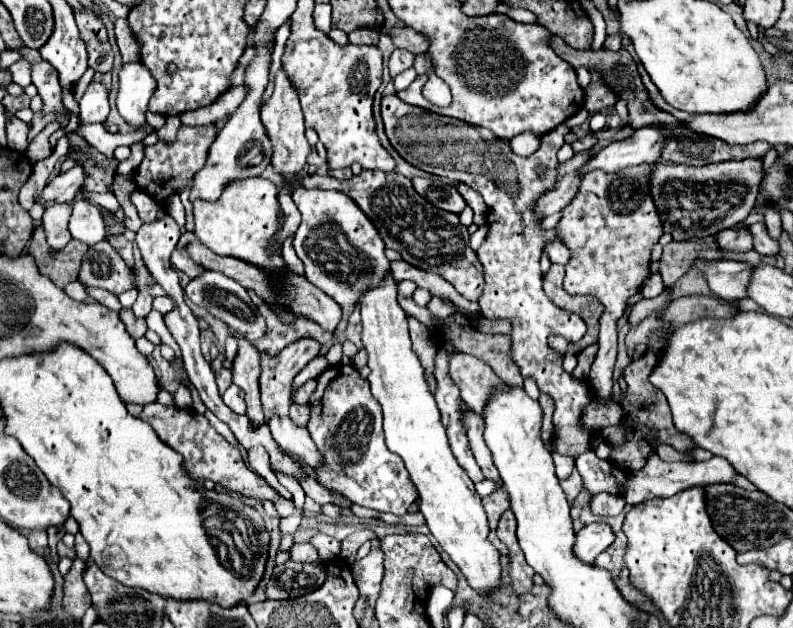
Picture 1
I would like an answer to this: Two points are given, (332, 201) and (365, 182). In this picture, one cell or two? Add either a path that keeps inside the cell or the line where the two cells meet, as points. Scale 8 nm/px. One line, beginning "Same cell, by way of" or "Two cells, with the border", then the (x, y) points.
Two cells, with the border (298, 185), (306, 189), (336, 190), (337, 192), (347, 194), (362, 210), (362, 213), (373, 223), (386, 247)

